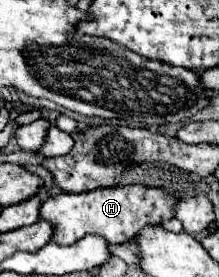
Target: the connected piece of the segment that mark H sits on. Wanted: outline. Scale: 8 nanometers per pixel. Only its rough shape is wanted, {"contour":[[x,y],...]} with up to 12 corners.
{"contour":[[140,184],[50,196],[52,242],[110,244],[174,218],[176,196]]}

